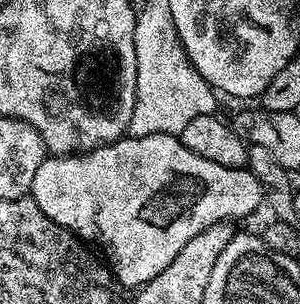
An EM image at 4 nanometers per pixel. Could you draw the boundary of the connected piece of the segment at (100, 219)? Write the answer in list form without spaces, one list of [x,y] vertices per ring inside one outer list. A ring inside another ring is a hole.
[[[165,133],[149,134],[144,137],[127,135],[113,142],[112,145],[103,145],[99,149],[92,149],[89,153],[44,156],[41,167],[37,167],[37,175],[33,175],[29,195],[37,203],[37,207],[41,207],[41,211],[45,211],[45,215],[49,215],[49,219],[53,219],[61,227],[65,227],[75,234],[76,237],[87,243],[100,241],[107,248],[105,261],[113,274],[114,280],[118,284],[120,281],[123,285],[135,285],[134,287],[145,286],[157,275],[161,275],[161,271],[165,271],[165,267],[169,267],[169,263],[173,263],[173,258],[181,252],[181,247],[185,247],[185,243],[189,243],[189,239],[193,239],[193,235],[205,231],[205,227],[209,227],[218,221],[231,221],[236,219],[235,217],[247,217],[262,201],[263,204],[265,201],[263,185],[257,179],[257,175],[251,173],[250,169],[246,167],[230,169],[221,163],[213,163],[213,159],[201,159],[201,155],[189,151],[178,136]]]

